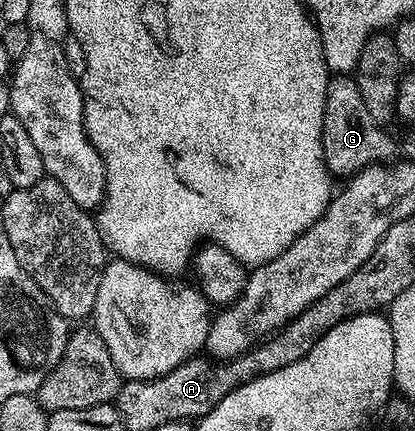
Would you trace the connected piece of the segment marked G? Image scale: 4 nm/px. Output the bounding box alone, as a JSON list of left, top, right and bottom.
[323,73,398,177]

